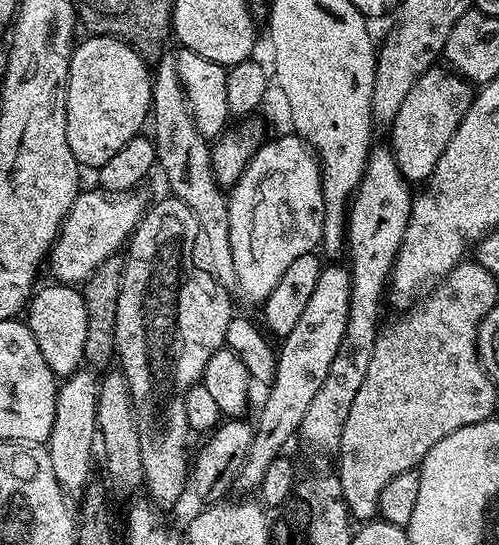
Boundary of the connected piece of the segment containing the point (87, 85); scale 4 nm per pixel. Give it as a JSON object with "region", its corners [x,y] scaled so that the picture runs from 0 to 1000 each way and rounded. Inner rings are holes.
{"region":[[[184,62],[180,70],[182,72],[170,73],[160,86],[156,81],[142,95],[142,117],[138,119],[138,134],[134,136],[134,250],[138,251],[138,273],[146,273],[146,288],[154,297],[168,308],[182,306],[182,310],[194,310],[202,303],[210,303],[210,295],[218,295],[218,288],[226,288],[226,281],[234,281],[234,273],[242,273],[242,266],[251,266],[289,239],[287,226],[291,233],[303,200],[303,156],[307,138],[299,128],[297,117],[289,116],[283,103],[277,101],[248,72],[230,72],[224,64],[192,62]]]}

